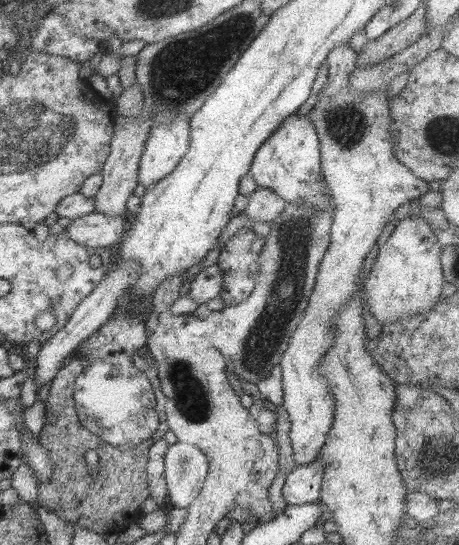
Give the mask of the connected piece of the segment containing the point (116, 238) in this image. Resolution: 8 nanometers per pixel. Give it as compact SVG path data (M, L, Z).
M94 211L72 220L64 232L68 233L72 242L97 249L119 245L126 233L126 221L124 215L104 215Z

